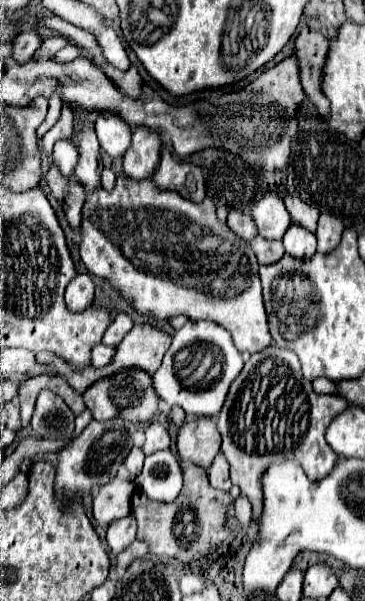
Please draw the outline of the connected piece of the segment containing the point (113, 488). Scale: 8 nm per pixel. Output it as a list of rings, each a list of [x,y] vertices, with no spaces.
[[[111,480],[105,484],[93,500],[93,518],[101,528],[107,528],[113,520],[119,520],[131,512],[133,484],[129,480]]]

